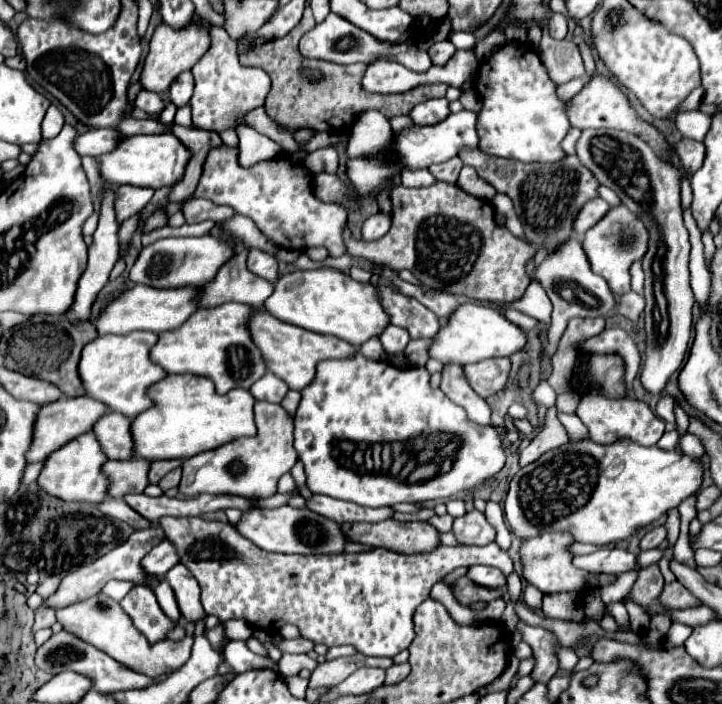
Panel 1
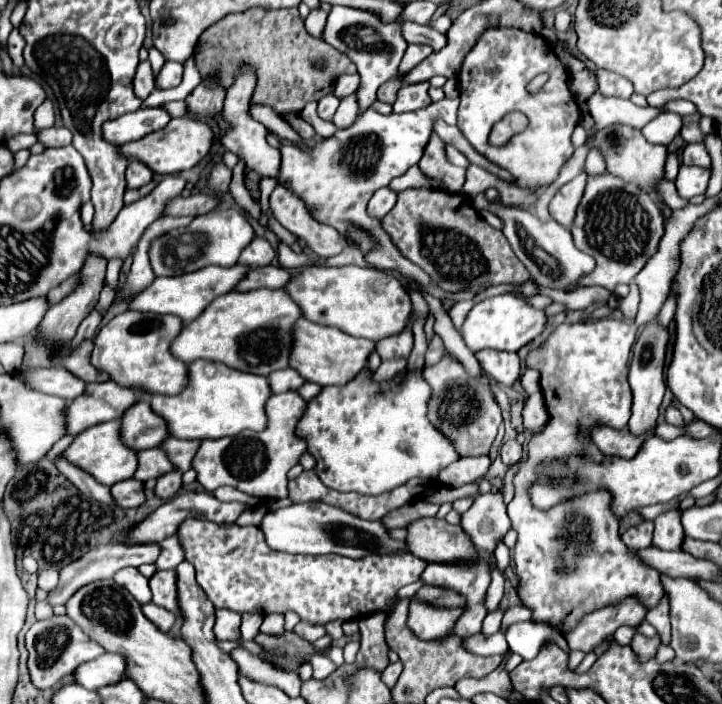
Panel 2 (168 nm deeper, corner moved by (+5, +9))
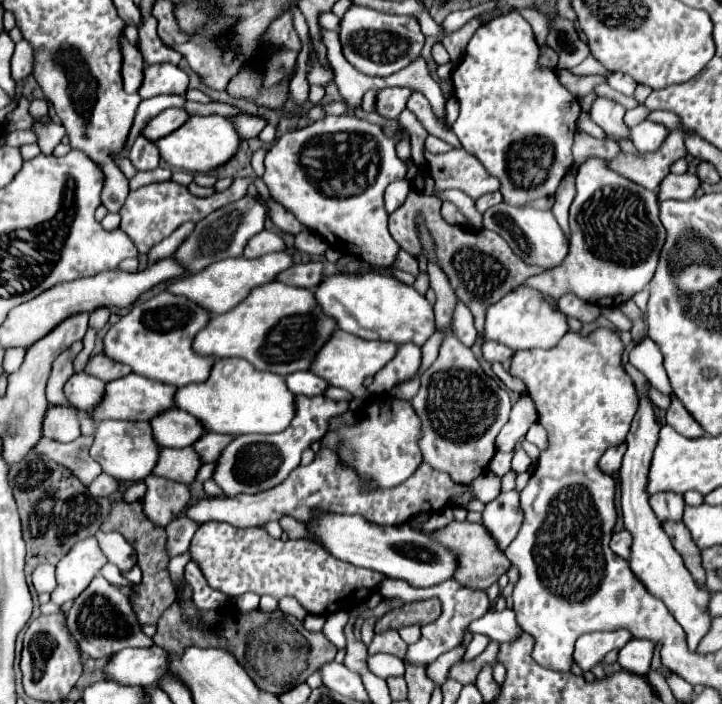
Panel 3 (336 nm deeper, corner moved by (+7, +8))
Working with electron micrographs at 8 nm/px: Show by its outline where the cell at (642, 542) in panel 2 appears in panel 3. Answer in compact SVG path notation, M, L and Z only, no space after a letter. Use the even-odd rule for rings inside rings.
M626 529L620 531L620 533L614 533L612 541L610 541L610 547L616 555L628 559L630 557L630 547L632 547L632 535Z

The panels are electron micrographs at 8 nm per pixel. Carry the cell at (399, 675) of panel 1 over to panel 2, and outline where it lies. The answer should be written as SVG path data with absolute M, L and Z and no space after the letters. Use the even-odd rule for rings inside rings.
M396 662L396 664L388 664L382 672L382 682L388 686L388 688L394 688L394 684L398 682L398 676L402 672L402 664Z

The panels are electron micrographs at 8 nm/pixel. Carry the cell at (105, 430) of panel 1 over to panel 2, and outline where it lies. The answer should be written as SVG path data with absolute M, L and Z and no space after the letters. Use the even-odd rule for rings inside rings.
M138 402L134 404L124 416L122 416L122 440L130 448L146 450L146 448L156 448L166 440L166 420L160 416L154 416L150 412L148 402Z

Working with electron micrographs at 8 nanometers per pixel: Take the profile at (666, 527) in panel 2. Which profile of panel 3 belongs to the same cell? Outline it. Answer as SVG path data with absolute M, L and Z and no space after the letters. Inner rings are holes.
M656 493L656 497L650 497L650 507L656 513L660 523L680 521L684 499L682 495L676 495L676 493Z

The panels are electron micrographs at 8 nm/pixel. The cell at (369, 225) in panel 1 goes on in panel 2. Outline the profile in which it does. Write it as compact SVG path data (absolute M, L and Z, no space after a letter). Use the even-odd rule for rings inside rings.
M388 186L386 188L380 188L372 196L372 200L368 204L368 214L370 216L376 216L376 218L384 218L394 208L396 198L398 198L398 192L394 192L392 188L388 188Z

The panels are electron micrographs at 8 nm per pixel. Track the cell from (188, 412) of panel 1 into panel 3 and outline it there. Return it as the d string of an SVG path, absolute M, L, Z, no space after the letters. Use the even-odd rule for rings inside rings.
M216 359L204 383L176 391L174 407L194 415L202 427L212 433L280 433L294 417L292 397L284 385L284 377L256 371L252 365L246 365L244 359Z

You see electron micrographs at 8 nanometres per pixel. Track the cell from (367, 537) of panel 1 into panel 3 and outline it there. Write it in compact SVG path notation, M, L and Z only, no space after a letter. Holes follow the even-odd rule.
M452 521L446 527L436 529L430 537L436 543L444 545L448 551L452 551L456 555L454 579L460 585L464 585L464 587L470 587L470 589L488 589L510 567L510 561L506 559L504 551L496 549L496 543L492 541L492 537L488 537L488 531L480 523L468 523L468 521L460 523L460 521Z

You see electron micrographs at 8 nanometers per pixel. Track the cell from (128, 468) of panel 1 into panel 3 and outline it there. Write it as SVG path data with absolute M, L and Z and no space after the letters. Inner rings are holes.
M162 447L156 467L152 469L152 475L190 485L196 477L198 467L200 467L200 459L196 457L194 449L190 449L190 447L182 447L182 449Z

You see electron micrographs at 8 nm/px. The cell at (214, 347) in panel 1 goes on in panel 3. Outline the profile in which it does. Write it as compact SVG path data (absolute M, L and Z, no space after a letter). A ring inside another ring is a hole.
M272 281L254 287L248 297L228 313L212 317L208 327L200 329L194 337L192 349L204 357L240 357L258 371L288 375L308 369L312 361L310 351L316 355L332 331L336 331L336 323L320 313L310 289Z

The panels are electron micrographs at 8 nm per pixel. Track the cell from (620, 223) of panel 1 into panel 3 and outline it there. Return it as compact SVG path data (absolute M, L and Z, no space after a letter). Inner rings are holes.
M588 157L576 173L576 197L570 207L570 253L564 259L564 265L560 265L560 269L552 269L530 277L530 281L526 281L524 287L532 287L542 295L552 297L554 301L558 301L564 295L576 295L578 299L584 299L600 307L620 307L626 299L630 299L634 293L642 291L650 283L664 241L666 231L658 217L656 193L612 171L606 159Z

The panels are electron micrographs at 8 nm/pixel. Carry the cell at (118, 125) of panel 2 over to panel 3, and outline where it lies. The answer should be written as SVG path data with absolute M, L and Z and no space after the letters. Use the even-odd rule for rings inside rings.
M164 109L162 113L158 113L146 123L146 127L142 129L142 135L150 141L156 141L176 131L180 125L184 125L186 119L188 119L188 113L184 109Z

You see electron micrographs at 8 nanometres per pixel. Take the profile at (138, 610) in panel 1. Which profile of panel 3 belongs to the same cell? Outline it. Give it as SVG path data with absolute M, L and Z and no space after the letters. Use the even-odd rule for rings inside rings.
M96 533L100 549L120 571L130 571L136 565L136 551L120 533Z

